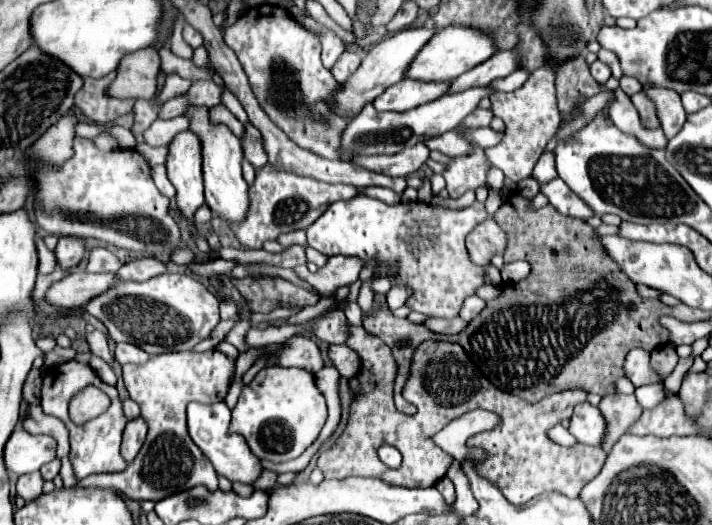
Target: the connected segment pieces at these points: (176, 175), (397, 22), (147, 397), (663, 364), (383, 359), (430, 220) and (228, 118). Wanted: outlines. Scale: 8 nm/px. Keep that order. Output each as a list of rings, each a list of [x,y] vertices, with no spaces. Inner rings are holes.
[[[190,130],[180,132],[170,144],[168,180],[176,188],[176,204],[188,224],[194,224],[196,210],[204,204],[200,140]]]
[[[412,2],[404,4],[404,6],[398,10],[398,14],[396,14],[388,24],[386,24],[388,32],[390,32],[390,34],[394,34],[394,32],[400,32],[400,30],[408,28],[408,26],[416,20],[416,14],[418,14],[416,4],[412,4]]]
[[[220,350],[206,352],[170,352],[152,356],[146,364],[124,364],[124,382],[132,400],[140,406],[140,416],[148,422],[148,436],[136,454],[136,458],[122,472],[92,474],[80,480],[76,486],[114,488],[130,500],[158,502],[176,492],[192,486],[206,486],[218,490],[218,476],[210,466],[210,460],[192,442],[186,428],[186,406],[190,402],[214,404],[222,402],[228,394],[234,376],[234,362]]]
[[[666,346],[666,348],[656,348],[652,352],[652,366],[658,368],[658,370],[668,370],[668,374],[674,370],[678,362],[678,354],[672,346]]]
[[[350,326],[350,338],[346,344],[360,356],[362,370],[358,374],[358,380],[362,392],[358,398],[354,398],[344,434],[336,440],[332,448],[322,450],[318,456],[318,468],[322,470],[326,480],[366,476],[380,478],[392,486],[404,488],[434,486],[436,480],[440,480],[446,474],[450,456],[444,454],[428,438],[440,432],[450,420],[476,408],[498,414],[500,424],[488,432],[472,436],[466,442],[468,448],[482,448],[486,452],[484,460],[474,460],[472,464],[478,470],[478,474],[496,484],[498,490],[506,496],[506,500],[510,500],[514,506],[522,506],[528,500],[548,492],[558,492],[566,498],[576,498],[580,490],[586,486],[586,482],[590,482],[600,472],[606,460],[604,450],[598,446],[564,448],[552,442],[546,434],[554,424],[572,416],[572,408],[576,406],[576,402],[586,400],[584,390],[574,388],[556,392],[536,404],[530,404],[526,400],[520,400],[518,396],[500,392],[494,384],[490,384],[456,342],[428,340],[420,344],[420,348],[416,350],[416,356],[412,358],[412,374],[404,386],[404,398],[416,404],[418,412],[414,416],[406,416],[398,412],[394,406],[394,382],[388,368],[388,358],[392,358],[392,354],[388,352],[388,346],[380,338],[368,334],[364,328],[358,326]],[[380,444],[390,444],[400,450],[404,462],[398,470],[390,470],[386,468],[386,464],[380,462]],[[516,484],[520,484],[520,494],[516,494]]]
[[[358,196],[332,204],[320,220],[306,229],[306,236],[312,248],[316,240],[320,252],[356,256],[364,266],[368,260],[376,260],[374,276],[390,278],[392,286],[406,286],[410,290],[406,300],[410,310],[432,318],[454,318],[458,316],[466,296],[476,294],[486,278],[484,266],[470,262],[466,250],[466,236],[486,218],[488,212],[478,200],[468,208],[450,210],[418,200],[388,206],[380,200]],[[322,242],[330,242],[330,246],[324,246]],[[382,264],[388,264],[386,272],[380,272]]]
[[[218,104],[210,110],[210,116],[212,118],[218,118],[220,124],[228,124],[228,128],[232,128],[232,132],[236,132],[238,138],[242,138],[242,132],[244,132],[244,126],[240,124],[240,120],[224,106],[224,104]]]

